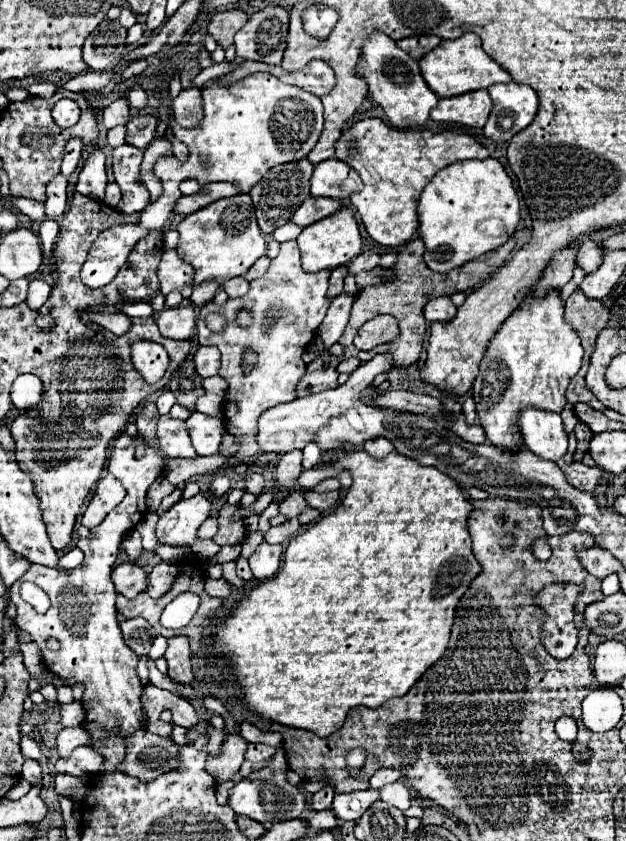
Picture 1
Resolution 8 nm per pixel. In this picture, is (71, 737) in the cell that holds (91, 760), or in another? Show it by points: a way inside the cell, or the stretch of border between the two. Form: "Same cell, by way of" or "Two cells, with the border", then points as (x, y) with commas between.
Two cells, with the border (60, 757), (69, 757), (70, 753), (72, 753), (72, 751), (76, 747), (81, 747), (82, 745), (88, 744)

